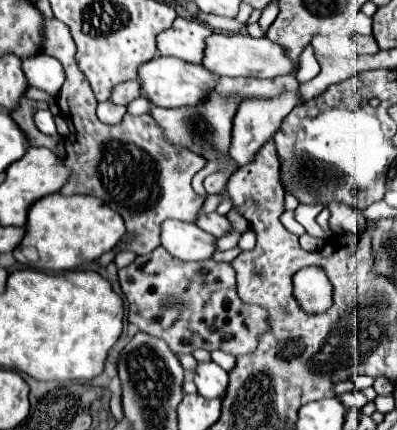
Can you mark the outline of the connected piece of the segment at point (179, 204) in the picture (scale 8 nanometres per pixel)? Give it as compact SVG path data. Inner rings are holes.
M43 19L43 51L61 61L65 71L65 83L57 95L61 109L71 117L71 131L65 139L67 157L65 163L73 171L69 183L61 189L63 195L95 195L107 203L113 211L125 219L127 231L135 231L137 237L127 245L137 255L147 255L161 245L161 223L165 219L195 221L205 197L197 195L191 187L191 179L207 165L201 155L171 147L165 141L163 129L151 115L125 115L119 125L101 123L95 115L95 95L75 67L75 43L71 33L57 19Z

